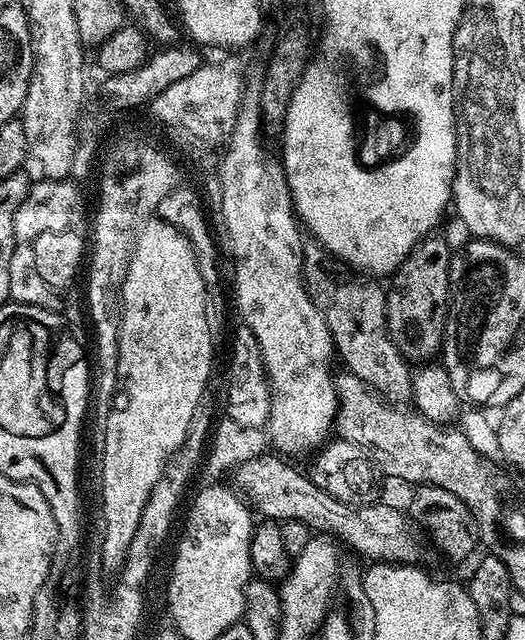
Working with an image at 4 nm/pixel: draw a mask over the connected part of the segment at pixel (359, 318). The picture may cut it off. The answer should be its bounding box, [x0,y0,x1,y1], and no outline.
[302,244,412,404]

